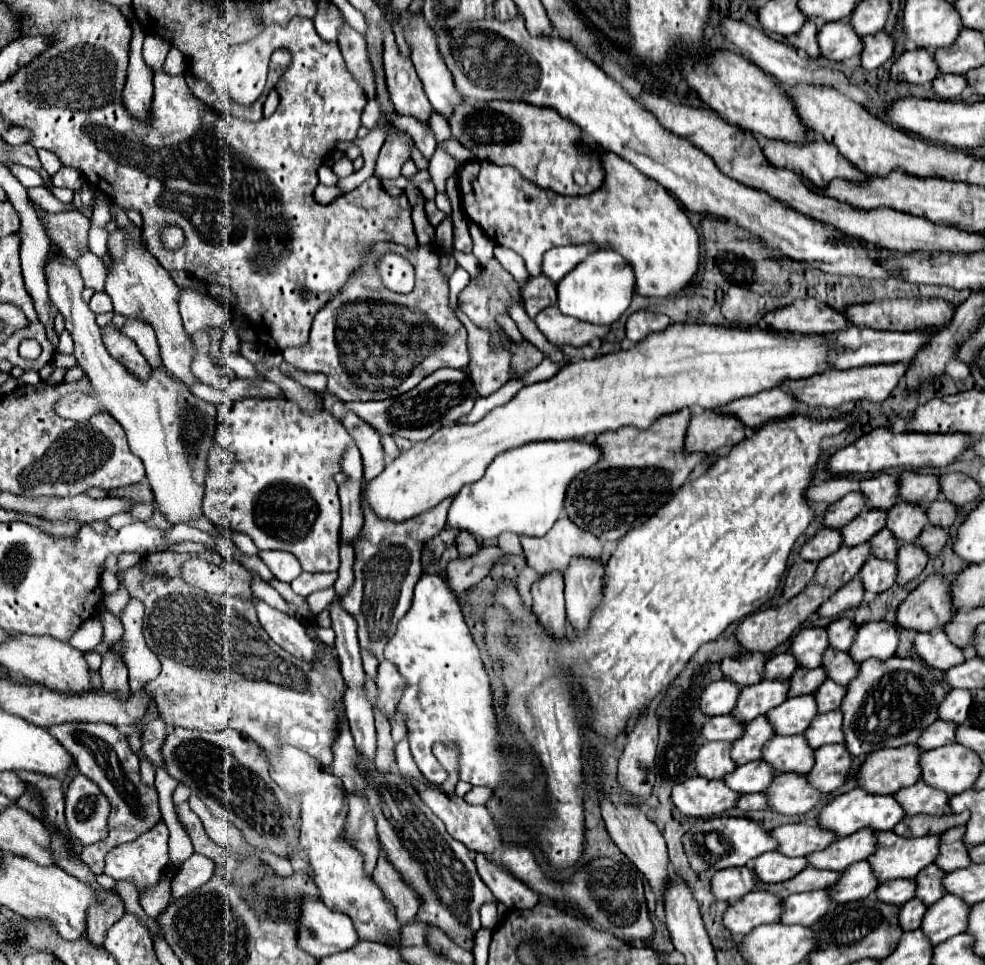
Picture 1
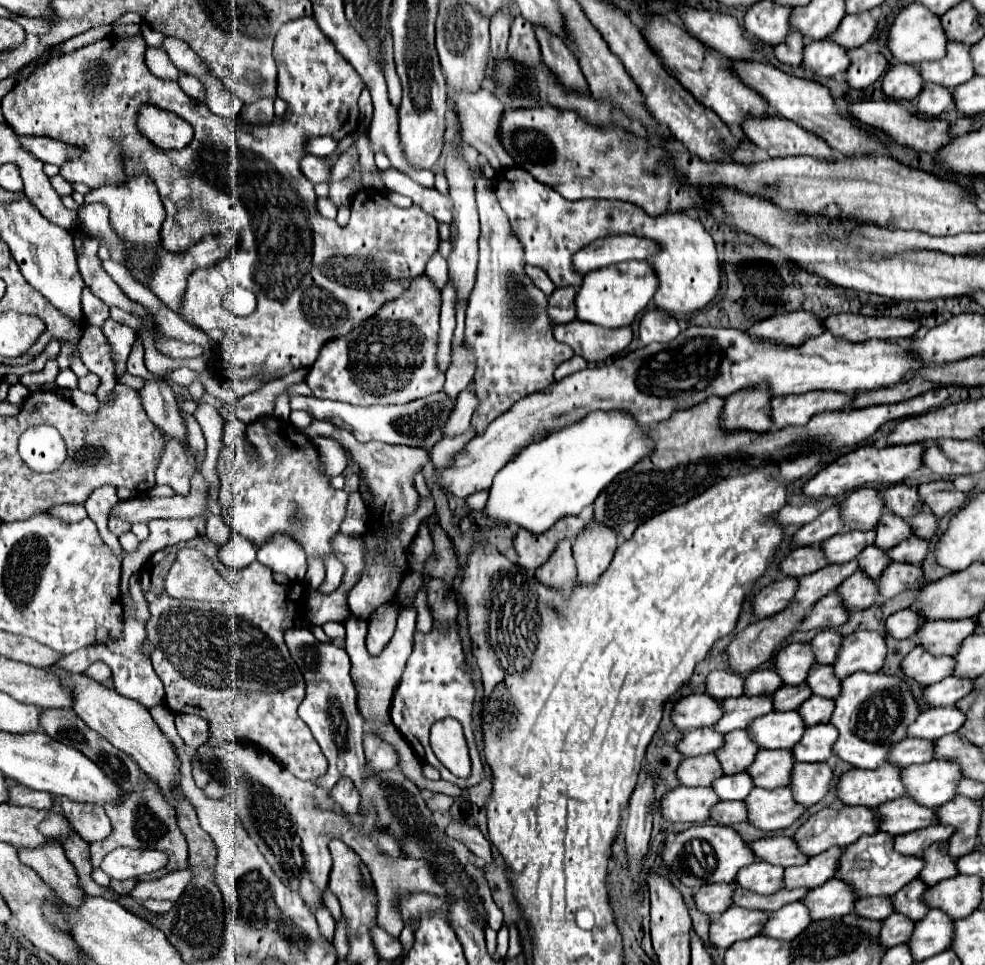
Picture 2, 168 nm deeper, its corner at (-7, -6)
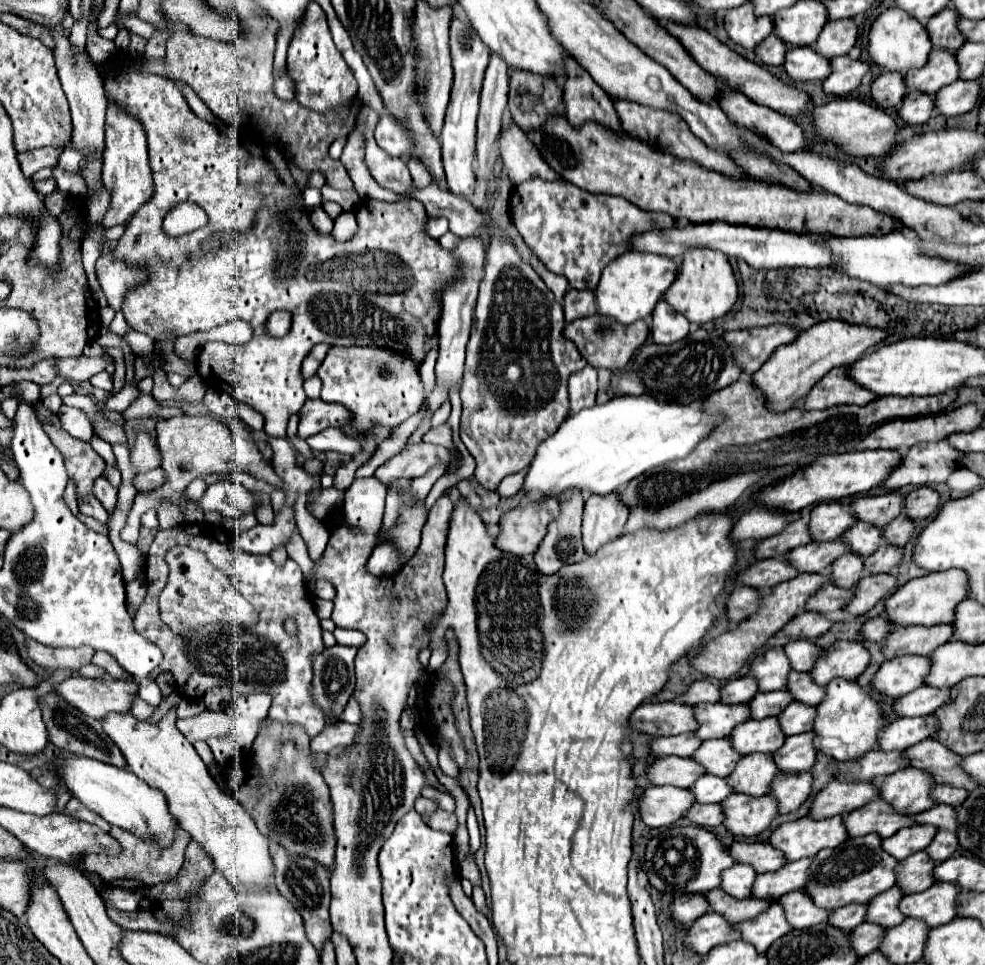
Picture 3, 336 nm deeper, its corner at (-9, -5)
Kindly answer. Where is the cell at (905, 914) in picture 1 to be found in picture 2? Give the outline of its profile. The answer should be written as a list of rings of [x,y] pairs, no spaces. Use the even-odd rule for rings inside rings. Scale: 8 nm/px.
[[[892,913],[882,921],[882,931],[878,939],[882,939],[882,947],[894,947],[900,943],[906,943],[910,939],[910,931],[914,929],[914,923],[906,919],[904,915]]]

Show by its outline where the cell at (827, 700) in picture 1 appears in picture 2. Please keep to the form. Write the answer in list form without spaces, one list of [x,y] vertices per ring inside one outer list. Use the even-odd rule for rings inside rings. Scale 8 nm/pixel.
[[[818,695],[806,699],[806,703],[802,703],[802,707],[798,709],[802,719],[806,719],[806,727],[812,727],[818,723],[828,723],[832,711],[834,711],[834,701],[822,699]]]

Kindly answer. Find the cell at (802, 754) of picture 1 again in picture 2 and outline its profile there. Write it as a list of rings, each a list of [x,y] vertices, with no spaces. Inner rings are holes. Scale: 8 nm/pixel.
[[[760,749],[746,773],[754,779],[756,787],[776,789],[782,785],[790,785],[794,763],[796,761],[792,759],[788,749]]]

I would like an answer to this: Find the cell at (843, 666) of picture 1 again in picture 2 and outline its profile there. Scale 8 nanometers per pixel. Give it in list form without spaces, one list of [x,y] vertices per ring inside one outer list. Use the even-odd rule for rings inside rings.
[[[814,665],[810,667],[810,675],[806,677],[806,685],[814,695],[826,697],[826,699],[836,699],[840,693],[840,679],[834,677],[830,665]]]

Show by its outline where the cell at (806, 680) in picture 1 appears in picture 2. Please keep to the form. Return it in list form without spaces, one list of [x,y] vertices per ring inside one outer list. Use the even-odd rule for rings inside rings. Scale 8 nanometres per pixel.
[[[806,683],[802,685],[784,685],[778,691],[774,691],[772,699],[774,699],[774,711],[792,711],[798,709],[808,697],[812,695],[812,691],[806,687]]]

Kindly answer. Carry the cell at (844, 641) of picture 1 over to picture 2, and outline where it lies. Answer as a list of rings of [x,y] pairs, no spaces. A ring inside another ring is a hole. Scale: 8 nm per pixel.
[[[820,631],[810,641],[810,647],[814,647],[816,663],[832,665],[834,659],[836,659],[836,653],[840,649],[840,641],[842,641],[842,635],[838,635],[838,633],[834,633],[834,631]]]

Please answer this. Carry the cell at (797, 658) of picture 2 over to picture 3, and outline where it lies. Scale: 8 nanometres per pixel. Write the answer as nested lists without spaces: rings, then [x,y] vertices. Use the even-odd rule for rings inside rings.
[[[782,648],[766,650],[762,656],[754,658],[750,664],[750,674],[756,676],[762,690],[784,690],[788,686],[788,674],[792,666]]]

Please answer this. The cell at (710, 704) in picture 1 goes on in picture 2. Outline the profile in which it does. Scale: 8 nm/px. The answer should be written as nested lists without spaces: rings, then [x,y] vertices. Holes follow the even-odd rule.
[[[688,695],[680,697],[672,707],[672,723],[680,731],[712,727],[722,717],[722,709],[710,695]]]

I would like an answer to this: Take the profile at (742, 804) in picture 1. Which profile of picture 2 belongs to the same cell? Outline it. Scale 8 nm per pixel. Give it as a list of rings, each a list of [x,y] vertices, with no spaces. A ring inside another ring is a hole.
[[[720,801],[714,805],[714,811],[710,811],[710,819],[718,825],[734,825],[746,821],[746,805],[744,801]]]

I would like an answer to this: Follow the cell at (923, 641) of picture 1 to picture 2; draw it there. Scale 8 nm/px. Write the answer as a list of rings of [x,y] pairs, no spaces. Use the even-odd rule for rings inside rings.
[[[914,647],[900,663],[900,671],[904,677],[914,679],[918,685],[928,687],[944,677],[952,675],[954,659],[952,657],[934,657],[922,647]]]

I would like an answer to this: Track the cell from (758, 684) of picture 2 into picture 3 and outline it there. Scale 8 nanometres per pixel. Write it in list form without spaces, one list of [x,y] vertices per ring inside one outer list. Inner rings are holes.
[[[742,676],[742,678],[726,682],[722,690],[724,690],[724,698],[720,698],[720,702],[744,704],[744,702],[750,702],[758,694],[758,682],[752,676]]]

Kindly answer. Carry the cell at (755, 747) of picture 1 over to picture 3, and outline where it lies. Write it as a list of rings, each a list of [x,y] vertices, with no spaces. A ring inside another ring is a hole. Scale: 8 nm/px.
[[[728,738],[720,740],[704,740],[700,750],[696,750],[694,760],[706,766],[706,772],[716,774],[720,778],[728,778],[736,764],[740,762],[740,754],[734,750]]]

